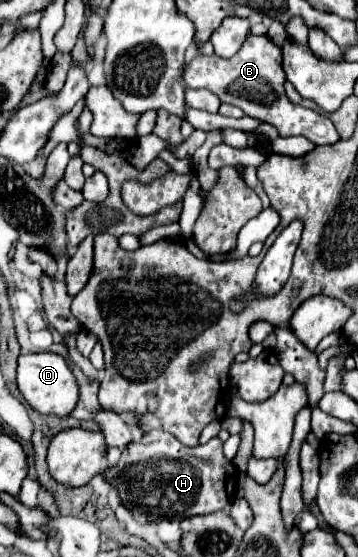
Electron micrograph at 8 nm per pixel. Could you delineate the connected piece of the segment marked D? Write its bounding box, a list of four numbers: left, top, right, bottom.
[16,351,78,417]

